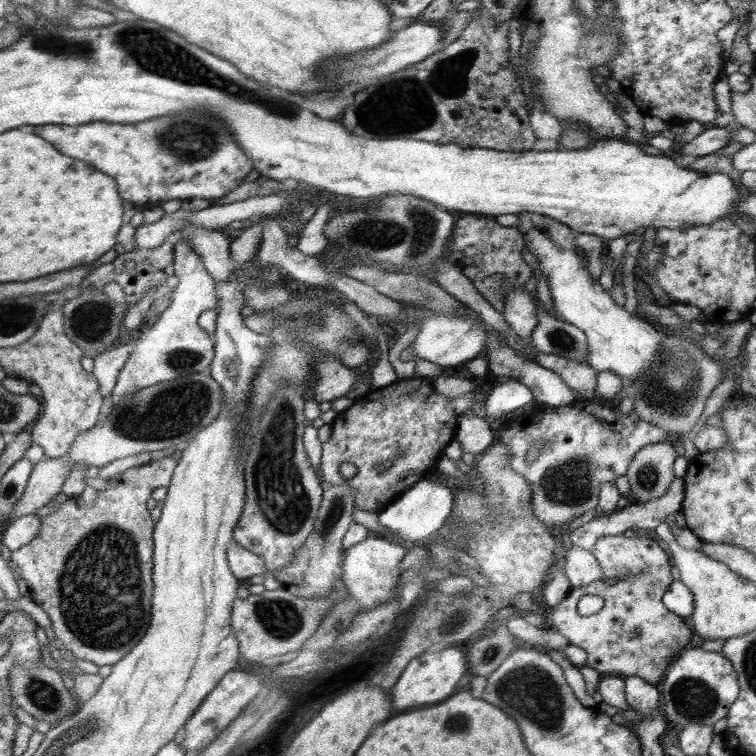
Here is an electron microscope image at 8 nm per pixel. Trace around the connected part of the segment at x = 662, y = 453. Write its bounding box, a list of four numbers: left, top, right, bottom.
[625,443,675,502]

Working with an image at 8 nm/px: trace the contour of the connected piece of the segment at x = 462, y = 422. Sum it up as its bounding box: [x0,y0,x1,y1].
[455,415,497,456]

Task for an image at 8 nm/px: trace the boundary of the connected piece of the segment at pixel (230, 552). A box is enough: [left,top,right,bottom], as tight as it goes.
[227,540,267,580]

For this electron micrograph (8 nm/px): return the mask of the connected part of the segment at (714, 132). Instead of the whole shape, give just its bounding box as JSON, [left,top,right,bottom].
[682,127,735,157]

